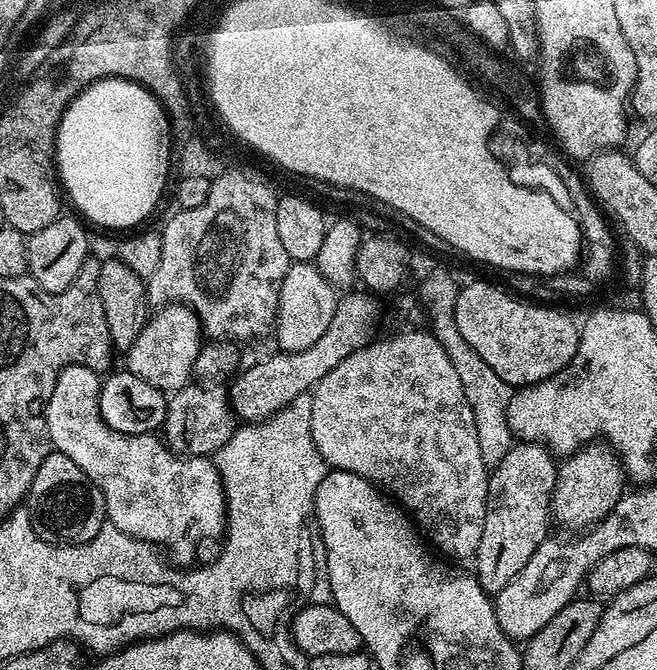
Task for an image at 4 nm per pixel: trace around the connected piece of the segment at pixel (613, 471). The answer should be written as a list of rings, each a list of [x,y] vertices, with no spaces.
[[[604,442],[586,444],[559,461],[552,495],[553,521],[561,520],[572,528],[587,529],[597,520],[606,518],[625,491],[626,473],[618,453]]]

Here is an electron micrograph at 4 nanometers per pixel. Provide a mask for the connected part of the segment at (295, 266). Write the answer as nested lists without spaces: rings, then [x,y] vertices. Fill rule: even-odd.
[[[292,262],[286,270],[286,278],[282,278],[282,290],[278,294],[278,310],[274,325],[274,337],[279,347],[286,352],[306,350],[326,334],[326,326],[330,326],[330,318],[334,318],[337,289],[312,262]]]

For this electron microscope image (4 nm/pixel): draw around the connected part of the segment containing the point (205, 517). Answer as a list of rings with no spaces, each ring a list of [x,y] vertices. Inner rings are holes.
[[[71,364],[60,371],[54,382],[54,394],[50,394],[50,402],[44,407],[53,449],[66,454],[66,458],[76,463],[82,469],[82,474],[86,474],[86,478],[90,478],[90,482],[98,486],[104,499],[107,523],[118,526],[118,530],[122,530],[127,536],[133,536],[135,540],[162,546],[173,561],[195,561],[192,559],[196,556],[199,544],[204,544],[207,540],[219,541],[226,532],[228,501],[224,498],[220,472],[207,456],[177,456],[168,449],[159,435],[144,433],[127,436],[112,430],[99,413],[101,383],[101,377],[93,368],[81,364]]]

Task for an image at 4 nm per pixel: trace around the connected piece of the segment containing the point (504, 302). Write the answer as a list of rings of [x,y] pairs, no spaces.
[[[476,280],[459,289],[456,293],[456,321],[458,330],[466,342],[513,389],[519,390],[529,384],[537,384],[554,374],[558,374],[566,365],[571,364],[574,354],[580,345],[580,328],[564,312],[559,312],[559,307],[545,306],[539,302],[529,302],[524,298],[517,298],[511,291],[503,287],[495,288],[484,280]]]

